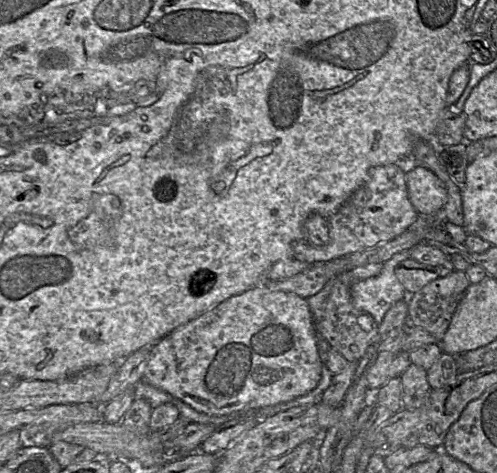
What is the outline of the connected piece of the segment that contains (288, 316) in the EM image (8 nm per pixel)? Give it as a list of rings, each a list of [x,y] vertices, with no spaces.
[[[259,282],[155,342],[141,380],[182,400],[198,412],[221,416],[272,406],[305,395],[317,386],[321,367],[316,329],[307,300],[293,292],[270,290]]]

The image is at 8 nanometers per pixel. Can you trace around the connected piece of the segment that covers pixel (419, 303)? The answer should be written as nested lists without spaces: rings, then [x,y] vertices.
[[[453,270],[446,277],[438,277],[417,292],[408,295],[409,323],[425,329],[435,337],[437,343],[441,343],[456,308],[469,285],[470,281],[465,271]]]

